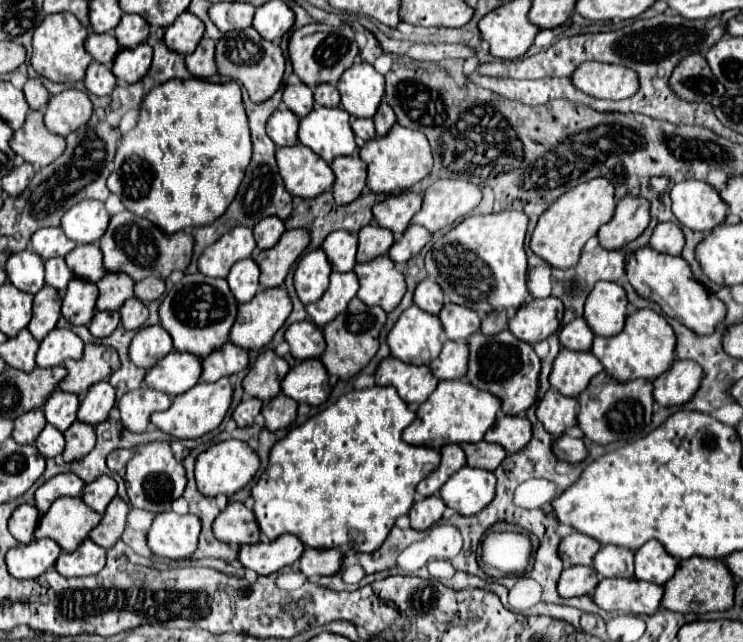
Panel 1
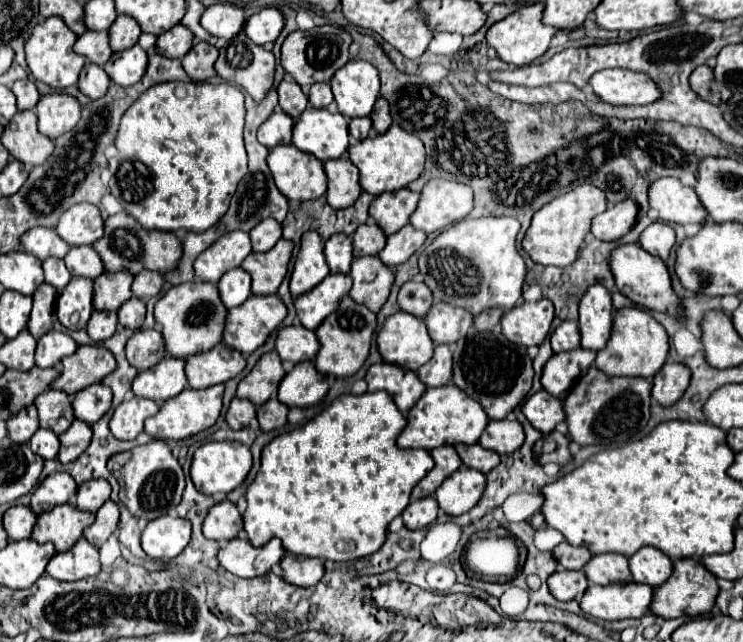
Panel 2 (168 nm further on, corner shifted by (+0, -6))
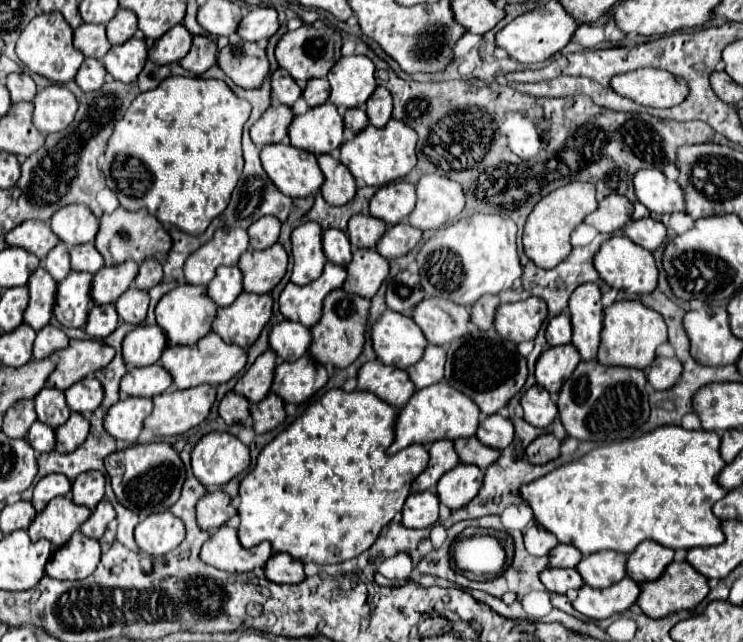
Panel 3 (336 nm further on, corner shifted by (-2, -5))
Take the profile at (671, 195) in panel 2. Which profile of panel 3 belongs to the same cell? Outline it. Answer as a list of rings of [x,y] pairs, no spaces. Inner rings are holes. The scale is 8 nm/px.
[[[638,170],[634,176],[634,190],[638,202],[642,202],[650,212],[672,214],[686,212],[686,198],[678,182],[668,180],[660,170]]]

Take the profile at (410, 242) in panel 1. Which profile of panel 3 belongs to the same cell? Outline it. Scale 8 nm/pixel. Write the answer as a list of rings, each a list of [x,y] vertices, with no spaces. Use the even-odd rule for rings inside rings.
[[[400,222],[390,230],[386,230],[376,250],[380,252],[380,256],[394,260],[394,258],[406,256],[420,242],[420,238],[422,238],[422,230],[410,226],[408,222]]]

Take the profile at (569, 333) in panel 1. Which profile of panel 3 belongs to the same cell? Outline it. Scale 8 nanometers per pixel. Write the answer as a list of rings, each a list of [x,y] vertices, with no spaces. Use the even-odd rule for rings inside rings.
[[[558,314],[548,322],[546,328],[546,340],[548,346],[560,346],[560,344],[570,344],[570,316],[568,314]]]

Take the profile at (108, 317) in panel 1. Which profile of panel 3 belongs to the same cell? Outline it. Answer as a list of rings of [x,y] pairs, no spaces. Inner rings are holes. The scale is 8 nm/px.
[[[106,304],[106,306],[92,306],[90,312],[88,312],[88,320],[86,320],[86,326],[84,330],[92,336],[92,338],[106,338],[110,336],[118,326],[118,314],[116,314],[116,308],[112,304]]]

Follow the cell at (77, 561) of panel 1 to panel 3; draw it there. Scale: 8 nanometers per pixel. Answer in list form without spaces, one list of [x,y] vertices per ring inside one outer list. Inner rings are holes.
[[[74,532],[70,542],[58,548],[46,564],[46,574],[58,580],[82,580],[94,572],[100,562],[98,540]]]

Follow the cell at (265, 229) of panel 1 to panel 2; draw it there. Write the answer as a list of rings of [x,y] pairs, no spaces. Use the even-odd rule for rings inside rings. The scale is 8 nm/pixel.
[[[262,219],[252,231],[250,231],[250,239],[252,239],[252,251],[254,253],[262,253],[274,247],[274,243],[278,243],[278,239],[282,237],[282,225],[276,219]]]

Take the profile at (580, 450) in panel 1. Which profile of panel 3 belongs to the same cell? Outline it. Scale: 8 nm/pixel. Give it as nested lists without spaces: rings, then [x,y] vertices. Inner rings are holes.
[[[542,434],[526,448],[526,454],[532,464],[546,464],[560,456],[560,446],[562,442],[554,434]]]

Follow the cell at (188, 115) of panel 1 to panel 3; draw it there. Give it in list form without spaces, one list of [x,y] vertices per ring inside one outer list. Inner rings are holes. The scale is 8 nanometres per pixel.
[[[170,76],[162,80],[154,90],[138,94],[124,118],[116,122],[102,166],[106,186],[126,210],[136,212],[146,208],[162,224],[174,224],[188,234],[202,234],[226,210],[230,194],[242,174],[244,158],[240,140],[250,108],[222,80],[202,80],[196,76]]]

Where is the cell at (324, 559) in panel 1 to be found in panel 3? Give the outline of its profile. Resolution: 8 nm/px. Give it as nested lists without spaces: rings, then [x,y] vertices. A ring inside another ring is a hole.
[[[284,552],[274,554],[266,562],[264,570],[266,570],[266,578],[276,584],[300,584],[302,580],[306,580],[304,564]]]

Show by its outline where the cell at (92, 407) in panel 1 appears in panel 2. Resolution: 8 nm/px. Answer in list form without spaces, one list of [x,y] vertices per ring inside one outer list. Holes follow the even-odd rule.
[[[96,383],[80,389],[74,395],[72,407],[76,419],[92,425],[110,409],[110,403],[112,403],[112,391],[108,391],[108,387],[104,387],[102,383]]]

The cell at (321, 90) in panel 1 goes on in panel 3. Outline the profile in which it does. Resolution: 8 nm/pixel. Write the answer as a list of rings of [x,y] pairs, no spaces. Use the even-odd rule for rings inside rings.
[[[318,78],[318,80],[310,80],[308,86],[304,88],[304,100],[308,102],[308,106],[320,106],[320,104],[326,104],[328,98],[330,98],[330,86],[324,78]]]

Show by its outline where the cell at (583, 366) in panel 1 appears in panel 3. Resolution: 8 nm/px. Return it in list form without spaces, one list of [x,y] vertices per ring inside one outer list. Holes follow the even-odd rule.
[[[574,344],[548,348],[540,354],[536,362],[536,380],[552,396],[556,396],[558,390],[562,388],[562,382],[570,378],[570,374],[576,370],[578,362],[582,362],[582,358],[578,358]]]

